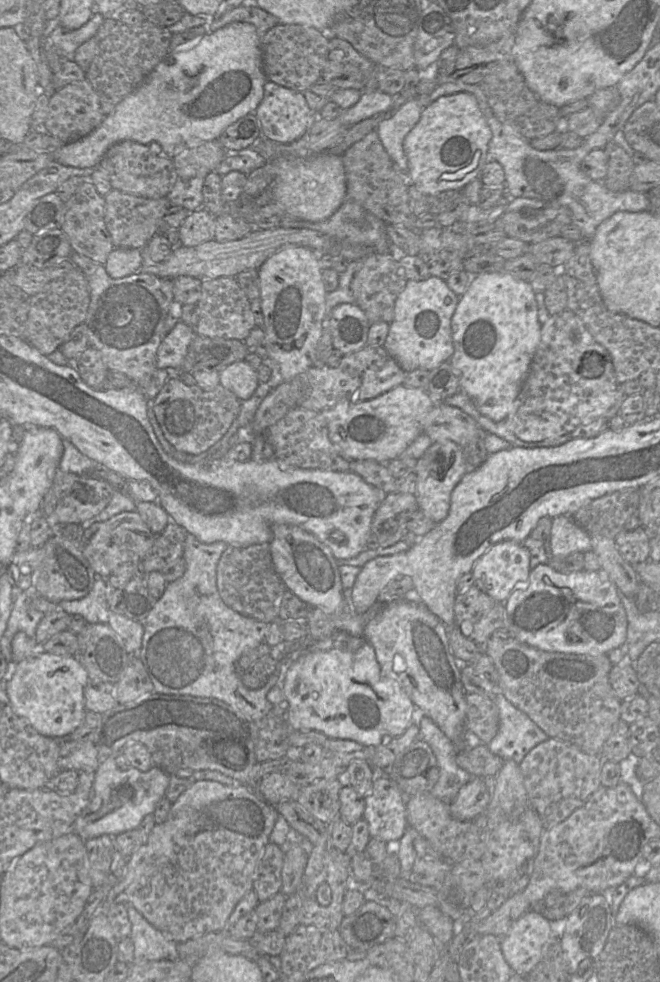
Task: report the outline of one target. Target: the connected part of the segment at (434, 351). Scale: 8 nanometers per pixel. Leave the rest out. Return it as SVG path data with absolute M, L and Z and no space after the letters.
M430 276L425 280L408 280L394 305L394 318L389 324L383 347L407 373L421 368L432 370L451 359L454 353L452 316L459 302L446 280Z

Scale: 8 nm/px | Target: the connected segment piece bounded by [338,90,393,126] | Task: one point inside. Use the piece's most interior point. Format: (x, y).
(371, 103)

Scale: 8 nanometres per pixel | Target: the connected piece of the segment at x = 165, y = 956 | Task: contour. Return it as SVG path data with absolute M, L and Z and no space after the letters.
M125 905L131 923L129 938L134 945L133 964L159 960L174 961L179 959L177 943L167 939L133 905Z

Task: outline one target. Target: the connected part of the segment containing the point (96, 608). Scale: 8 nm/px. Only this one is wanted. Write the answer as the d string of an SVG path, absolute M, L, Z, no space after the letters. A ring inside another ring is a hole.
M96 577L88 595L77 600L61 601L57 605L69 615L82 616L89 624L107 624L110 610L107 604L109 591L106 579Z

